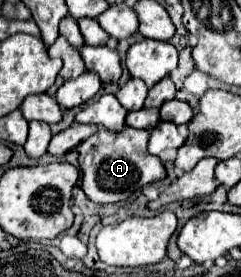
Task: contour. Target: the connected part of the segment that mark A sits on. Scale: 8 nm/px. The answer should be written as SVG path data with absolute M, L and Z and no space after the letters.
M104 125L98 127L98 133L88 137L78 147L78 161L82 171L82 189L94 203L118 203L134 195L148 183L160 181L166 177L166 169L162 161L146 151L148 145L148 131L124 127L120 133L106 129Z

